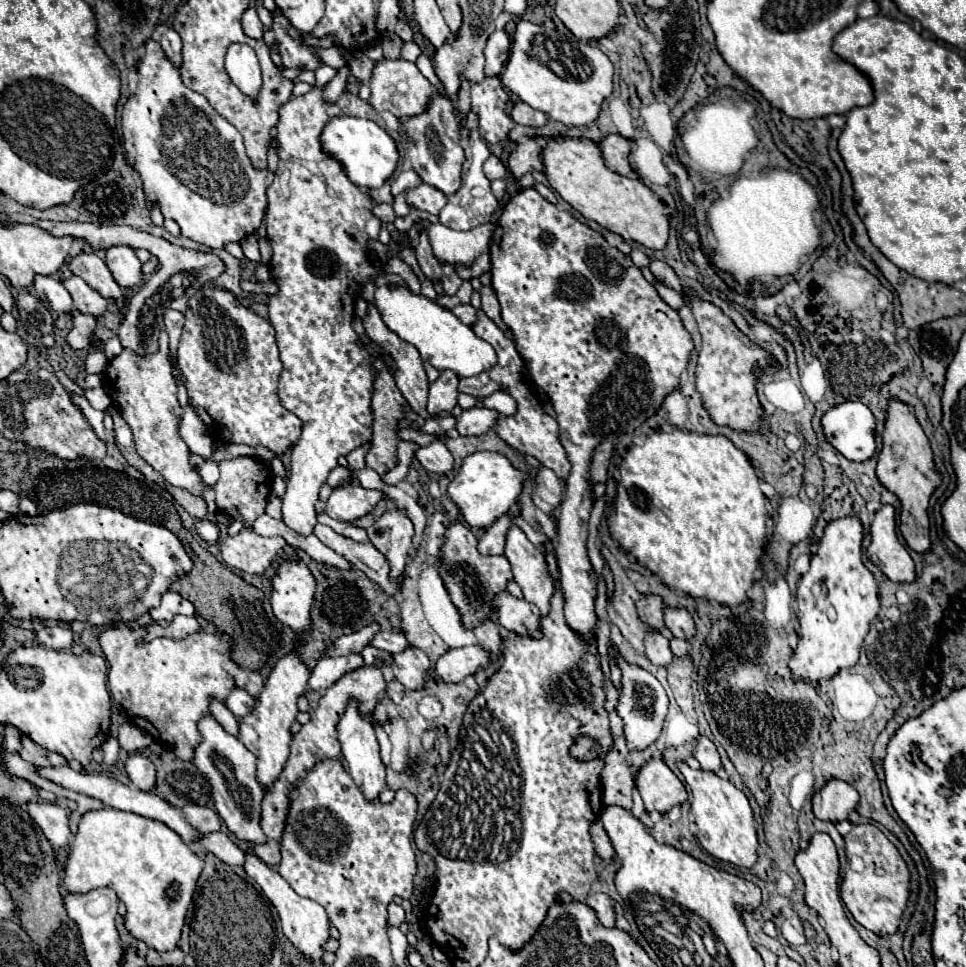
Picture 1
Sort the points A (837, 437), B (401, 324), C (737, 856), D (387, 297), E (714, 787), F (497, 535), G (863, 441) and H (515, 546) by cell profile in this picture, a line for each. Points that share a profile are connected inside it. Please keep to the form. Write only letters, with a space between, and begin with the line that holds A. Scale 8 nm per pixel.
A G
B D
C E
F
H

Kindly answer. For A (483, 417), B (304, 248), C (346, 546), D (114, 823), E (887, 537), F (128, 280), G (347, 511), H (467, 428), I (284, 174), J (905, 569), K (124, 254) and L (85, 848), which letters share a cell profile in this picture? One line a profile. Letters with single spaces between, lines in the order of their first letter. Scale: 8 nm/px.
A H
B I
C
D L
E J
F K
G

